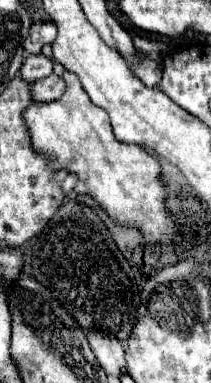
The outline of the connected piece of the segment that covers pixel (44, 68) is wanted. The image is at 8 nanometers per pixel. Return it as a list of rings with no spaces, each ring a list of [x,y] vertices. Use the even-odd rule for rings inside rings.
[[[29,54],[25,56],[23,64],[21,64],[21,80],[25,82],[35,82],[35,80],[43,79],[53,72],[53,62],[45,58],[43,54]]]

